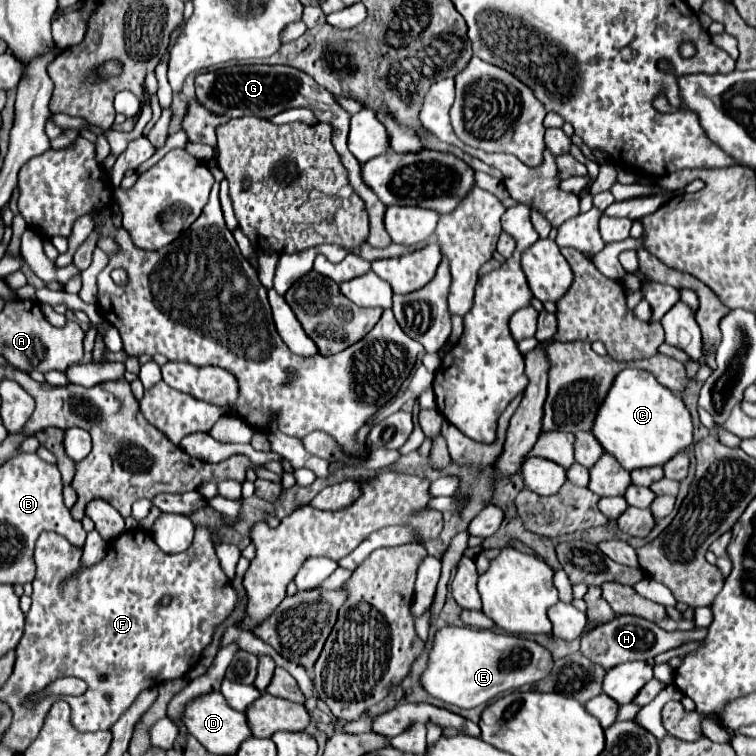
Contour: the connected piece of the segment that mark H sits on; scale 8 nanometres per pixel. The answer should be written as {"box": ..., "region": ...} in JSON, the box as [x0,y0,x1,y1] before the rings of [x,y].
{"box":[580,615,706,669],"region":[[[622,615],[622,617],[614,617],[610,623],[598,625],[598,629],[592,629],[590,633],[582,635],[580,641],[580,651],[584,657],[588,657],[590,661],[594,661],[596,665],[602,665],[604,669],[612,669],[614,665],[626,663],[626,661],[650,661],[656,655],[670,651],[682,643],[688,641],[700,641],[704,639],[706,629],[694,629],[694,631],[664,631],[660,629],[656,623],[642,619],[642,617],[632,617],[632,615]]]}

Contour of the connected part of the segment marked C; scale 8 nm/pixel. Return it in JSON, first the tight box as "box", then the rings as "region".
{"box":[590,369,692,471],"region":[[[622,369],[598,407],[590,433],[606,453],[616,457],[626,471],[632,471],[664,465],[674,453],[684,451],[684,447],[692,443],[692,419],[682,399],[662,387],[652,373],[642,369]]]}

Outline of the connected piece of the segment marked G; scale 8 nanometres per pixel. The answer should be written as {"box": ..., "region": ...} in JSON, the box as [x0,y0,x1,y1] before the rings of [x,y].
{"box":[194,65,390,247],"region":[[[234,65],[234,67],[224,67],[220,71],[212,71],[212,73],[202,73],[196,77],[194,81],[196,85],[196,97],[202,101],[202,105],[206,105],[212,113],[222,113],[228,117],[244,117],[244,115],[256,115],[256,117],[272,117],[274,113],[280,113],[284,109],[290,107],[306,107],[310,109],[318,121],[328,123],[332,127],[332,143],[336,153],[340,155],[342,165],[348,171],[348,183],[350,187],[360,195],[360,199],[366,205],[368,217],[370,217],[370,235],[368,235],[368,243],[372,247],[386,247],[390,245],[390,237],[382,225],[382,217],[386,211],[386,205],[382,205],[382,201],[378,201],[378,197],[374,193],[370,193],[370,189],[366,189],[366,185],[362,185],[360,179],[360,163],[354,161],[354,157],[350,157],[350,151],[346,149],[346,129],[350,125],[350,113],[346,113],[336,101],[334,97],[322,89],[314,79],[310,79],[306,73],[302,73],[300,69],[294,67],[282,67],[282,65]]]}

